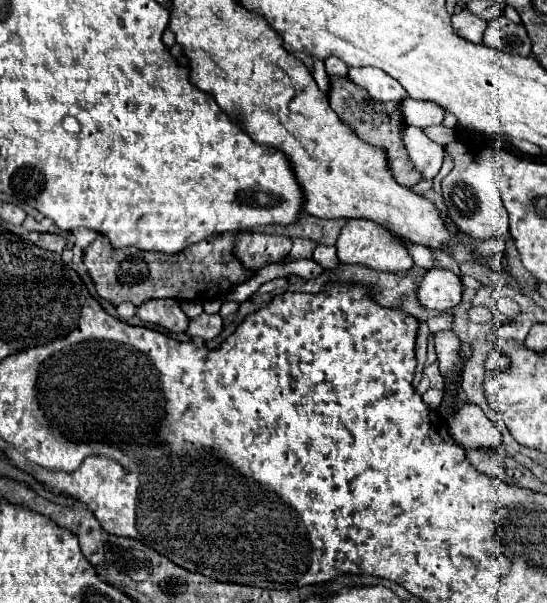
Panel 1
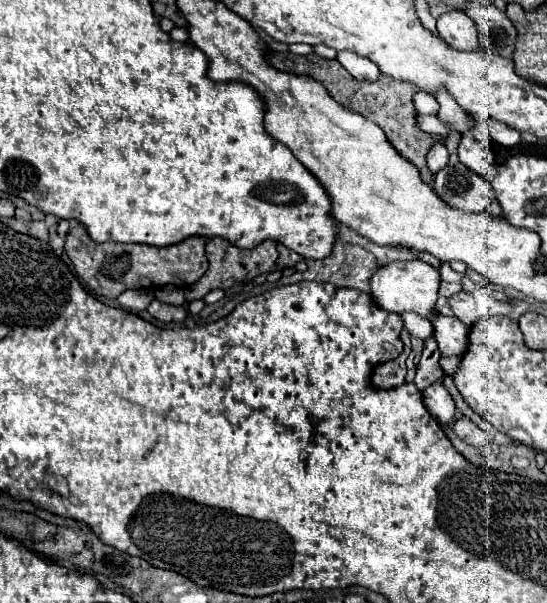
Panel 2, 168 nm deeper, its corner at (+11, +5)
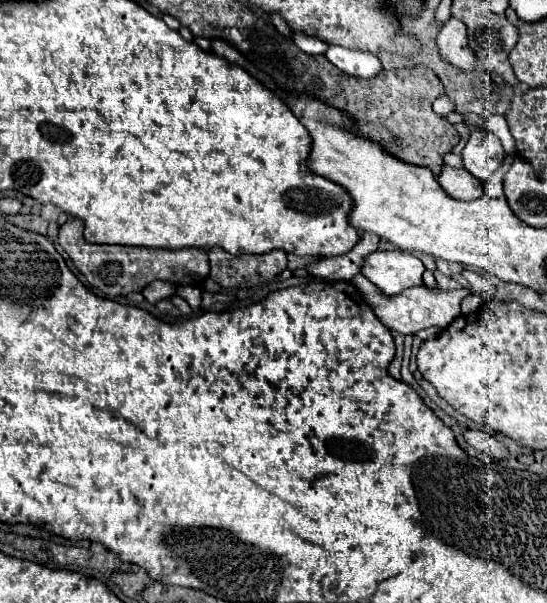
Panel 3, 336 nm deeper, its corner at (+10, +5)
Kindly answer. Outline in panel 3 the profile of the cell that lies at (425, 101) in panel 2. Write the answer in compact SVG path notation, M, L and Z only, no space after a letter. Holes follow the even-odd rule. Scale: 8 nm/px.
M439 97L435 103L433 103L433 111L437 115L449 115L451 111L455 111L455 103L449 99L449 97Z

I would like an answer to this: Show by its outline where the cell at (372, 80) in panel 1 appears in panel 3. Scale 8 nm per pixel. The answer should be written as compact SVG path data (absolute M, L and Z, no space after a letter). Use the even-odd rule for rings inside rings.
M329 45L325 51L325 57L343 73L353 75L353 77L365 77L371 79L375 77L383 67L379 59L371 53L361 53L355 49L345 49L341 45Z

